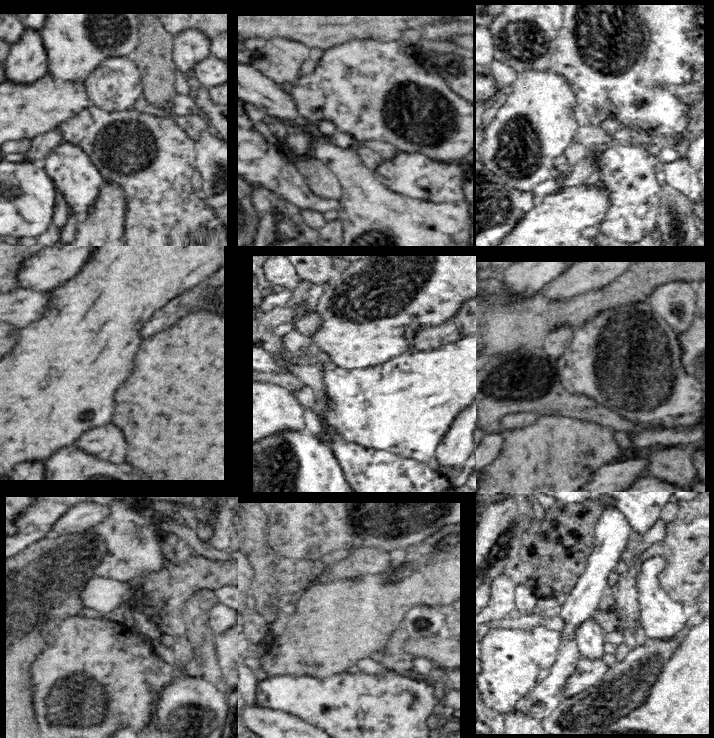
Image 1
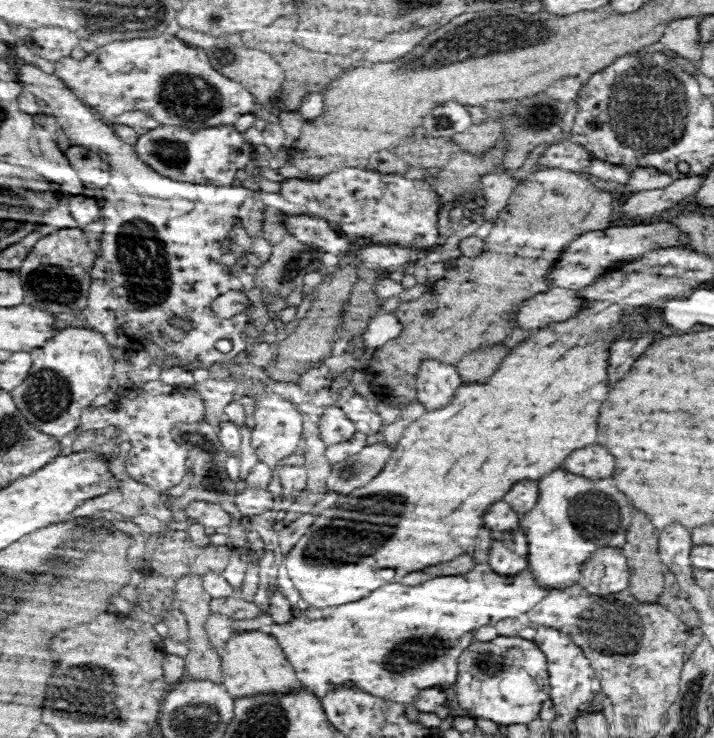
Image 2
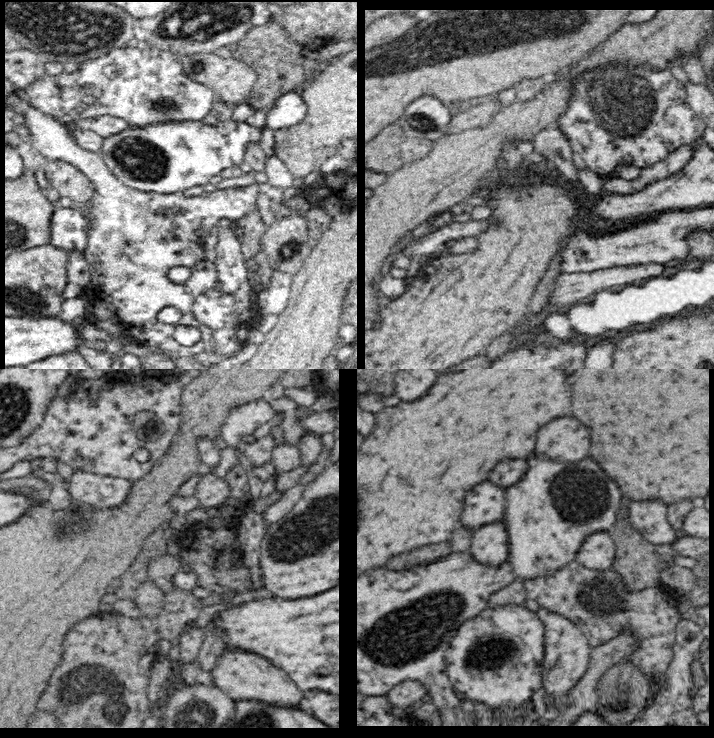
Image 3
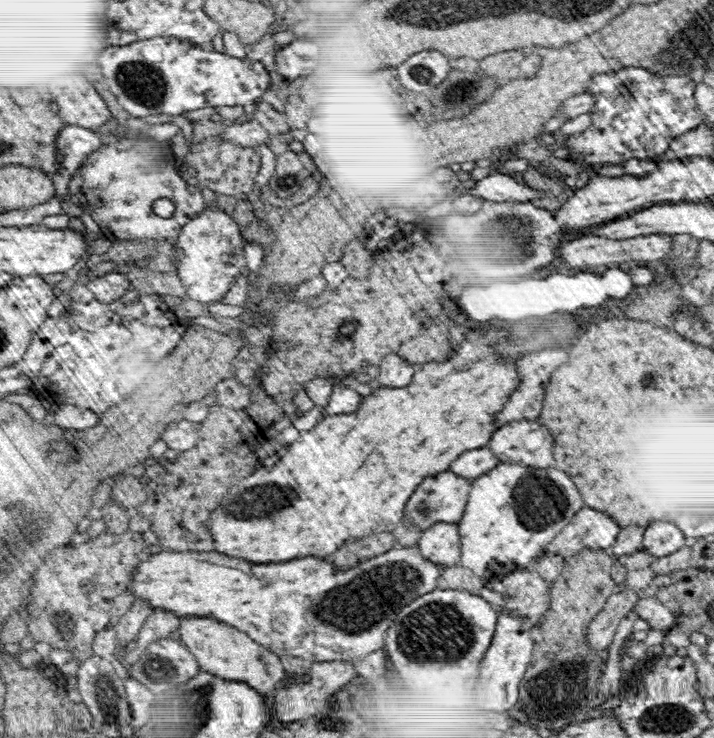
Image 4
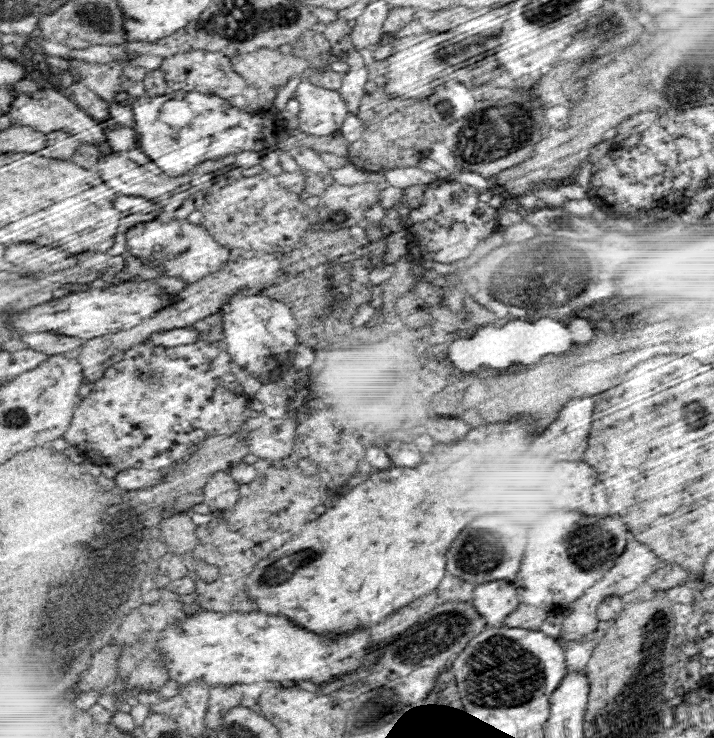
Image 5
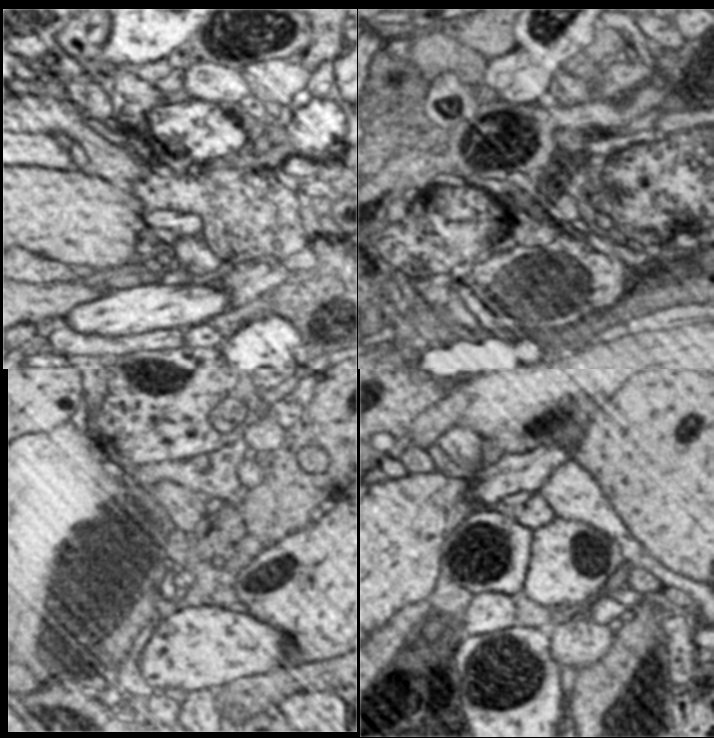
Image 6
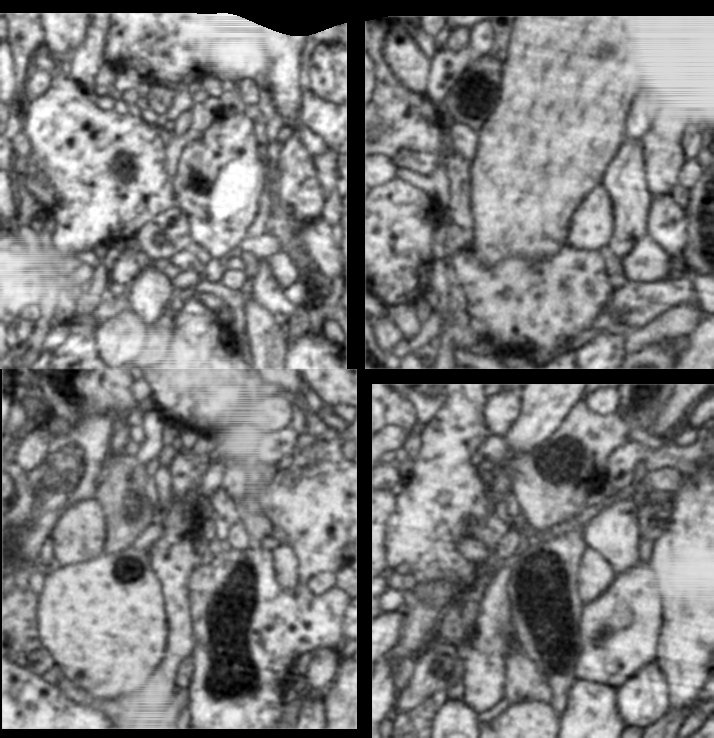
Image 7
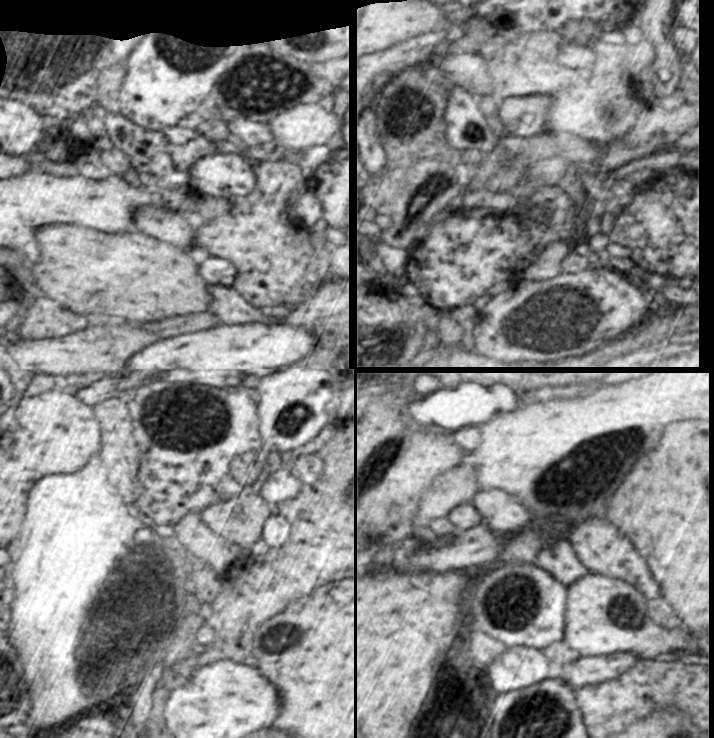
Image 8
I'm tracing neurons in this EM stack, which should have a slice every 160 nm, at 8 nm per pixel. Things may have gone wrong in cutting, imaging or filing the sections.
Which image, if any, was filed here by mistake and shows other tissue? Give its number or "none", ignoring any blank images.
7

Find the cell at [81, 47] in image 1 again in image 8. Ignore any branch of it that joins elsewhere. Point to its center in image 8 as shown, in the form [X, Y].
[606, 617]

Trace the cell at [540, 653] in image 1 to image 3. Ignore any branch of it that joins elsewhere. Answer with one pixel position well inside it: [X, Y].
[246, 419]

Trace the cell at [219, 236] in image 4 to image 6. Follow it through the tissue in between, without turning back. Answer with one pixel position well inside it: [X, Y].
[267, 357]

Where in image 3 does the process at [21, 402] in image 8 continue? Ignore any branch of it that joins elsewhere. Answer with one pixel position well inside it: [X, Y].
[8, 406]

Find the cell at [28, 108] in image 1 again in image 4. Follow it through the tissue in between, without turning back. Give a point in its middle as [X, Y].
[298, 609]

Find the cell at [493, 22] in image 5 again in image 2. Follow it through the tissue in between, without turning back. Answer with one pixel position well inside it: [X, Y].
[394, 46]

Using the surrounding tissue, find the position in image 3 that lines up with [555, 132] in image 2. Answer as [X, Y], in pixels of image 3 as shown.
[528, 126]

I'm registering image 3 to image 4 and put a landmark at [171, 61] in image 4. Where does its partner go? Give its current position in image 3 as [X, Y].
[167, 129]

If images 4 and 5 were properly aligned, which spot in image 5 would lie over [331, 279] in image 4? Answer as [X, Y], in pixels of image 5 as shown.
[371, 328]

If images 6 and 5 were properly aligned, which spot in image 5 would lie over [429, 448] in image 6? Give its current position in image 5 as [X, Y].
[427, 449]

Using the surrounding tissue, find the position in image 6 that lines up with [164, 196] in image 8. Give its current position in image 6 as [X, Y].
[140, 145]

